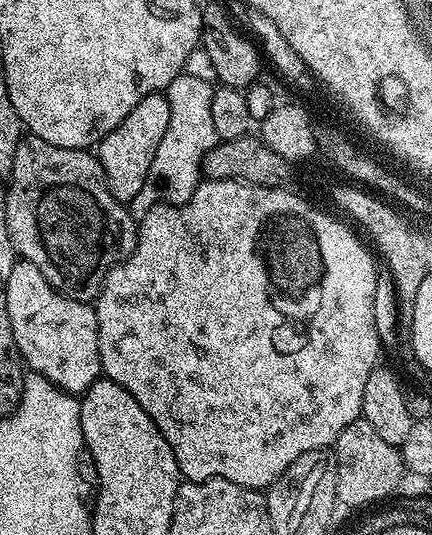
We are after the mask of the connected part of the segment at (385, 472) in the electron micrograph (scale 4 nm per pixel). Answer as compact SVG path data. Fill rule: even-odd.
M363 419L343 427L343 431L337 436L331 448L337 460L337 478L335 479L337 500L342 506L350 505L353 509L359 508L360 505L376 506L384 502L381 501L384 497L391 496L396 491L401 476L406 476L407 470L405 462L401 459L400 448L386 443L375 431L375 427L371 427L371 423Z

